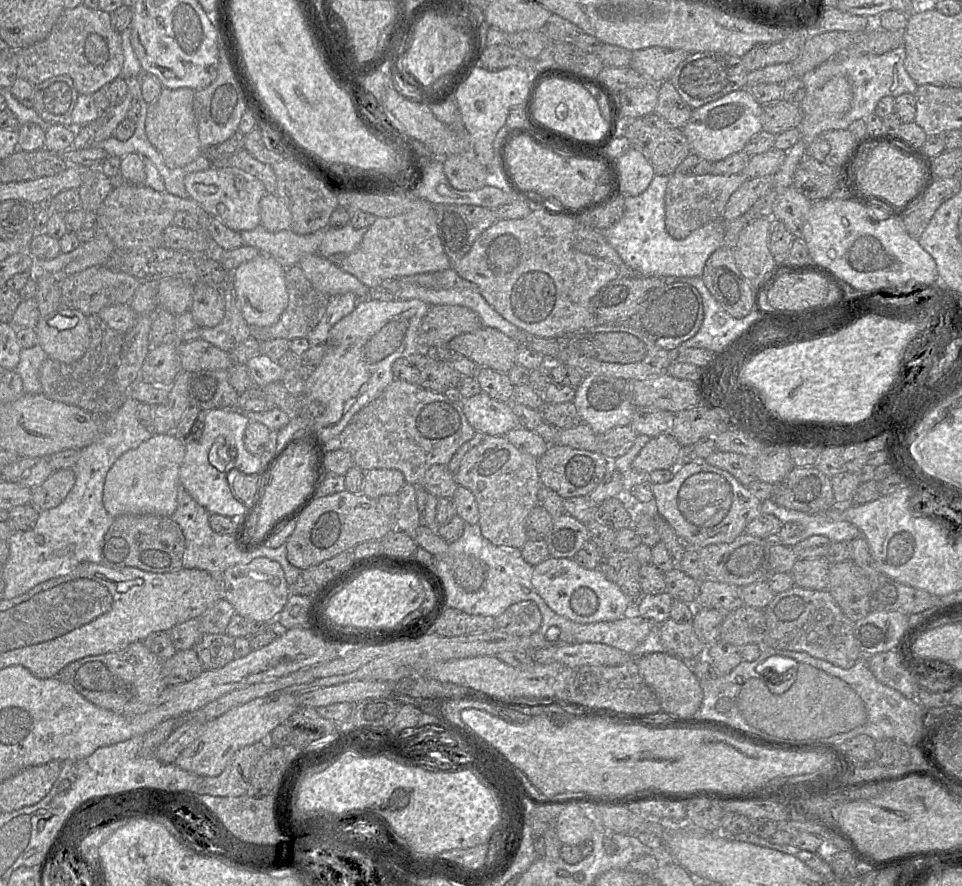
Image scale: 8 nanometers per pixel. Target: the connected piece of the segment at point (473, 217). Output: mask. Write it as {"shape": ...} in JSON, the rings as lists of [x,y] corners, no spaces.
{"shape":[[[434,205],[438,234],[452,265],[461,260],[475,240],[498,219],[493,209],[475,205]]]}

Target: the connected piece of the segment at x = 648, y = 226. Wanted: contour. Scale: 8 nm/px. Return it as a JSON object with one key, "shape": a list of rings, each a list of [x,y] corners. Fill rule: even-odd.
{"shape":[[[655,174],[648,188],[643,193],[637,196],[625,196],[622,217],[613,226],[604,230],[603,235],[619,254],[623,262],[642,276],[663,278],[701,277],[709,256],[724,245],[726,221],[723,220],[722,215],[722,220],[713,220],[696,229],[684,239],[672,238],[665,229],[665,191],[668,180],[669,176]]]}

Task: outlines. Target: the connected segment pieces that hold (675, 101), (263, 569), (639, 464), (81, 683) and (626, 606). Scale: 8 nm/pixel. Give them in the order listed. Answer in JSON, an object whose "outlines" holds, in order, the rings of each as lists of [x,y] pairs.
{"outlines":[[[[669,80],[658,84],[658,102],[655,112],[677,128],[689,121],[693,109],[685,103]]],[[[256,558],[248,564],[237,564],[227,568],[224,572],[224,599],[228,601],[236,614],[256,623],[273,622],[277,614],[283,609],[289,597],[289,586],[285,580],[281,566],[267,558]]],[[[670,432],[652,437],[633,461],[636,473],[651,473],[661,469],[676,469],[680,443]]],[[[133,642],[121,651],[89,656],[74,661],[64,667],[56,677],[71,685],[86,700],[97,707],[120,715],[145,713],[157,701],[164,688],[167,687],[162,678],[162,661],[148,650],[142,642]]],[[[547,558],[533,566],[531,582],[536,592],[553,612],[580,624],[614,621],[633,613],[630,600],[615,583],[609,581],[598,568],[586,569],[580,566],[574,558]]]]}

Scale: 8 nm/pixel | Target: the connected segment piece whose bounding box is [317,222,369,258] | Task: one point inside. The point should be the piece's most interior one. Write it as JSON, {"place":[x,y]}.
{"place":[347,239]}

